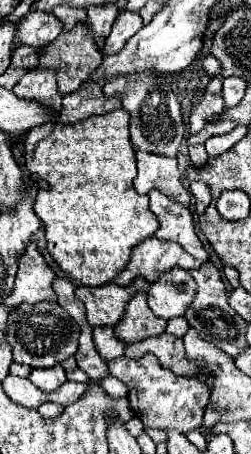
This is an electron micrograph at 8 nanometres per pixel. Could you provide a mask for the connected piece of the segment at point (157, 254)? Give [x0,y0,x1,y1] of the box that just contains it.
[113,237,201,285]

